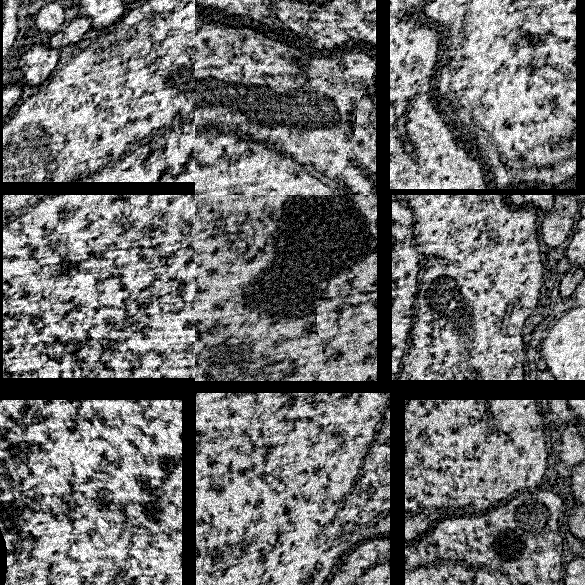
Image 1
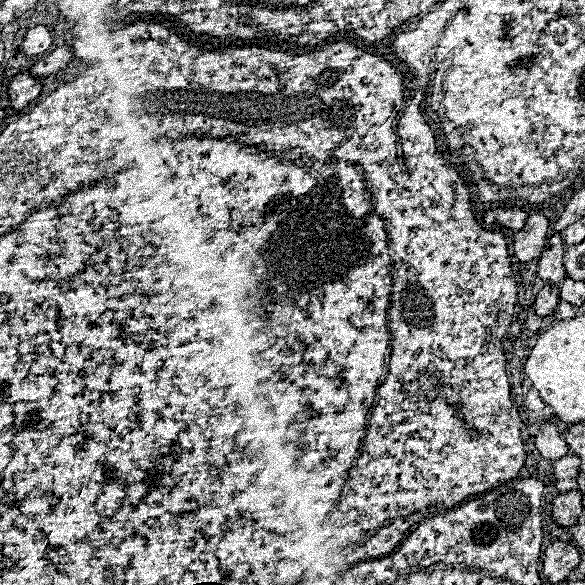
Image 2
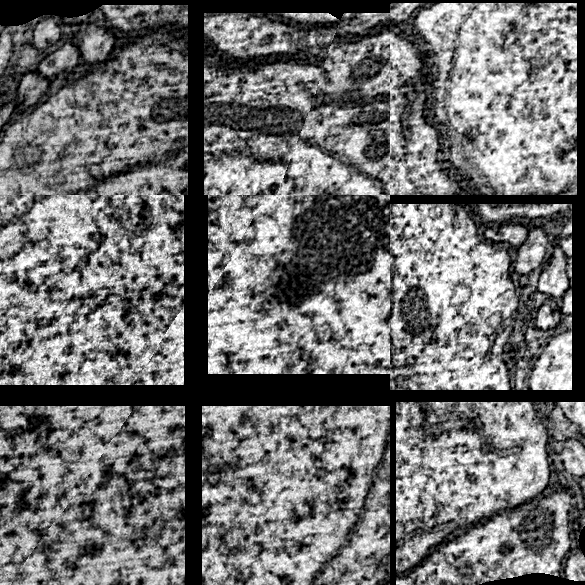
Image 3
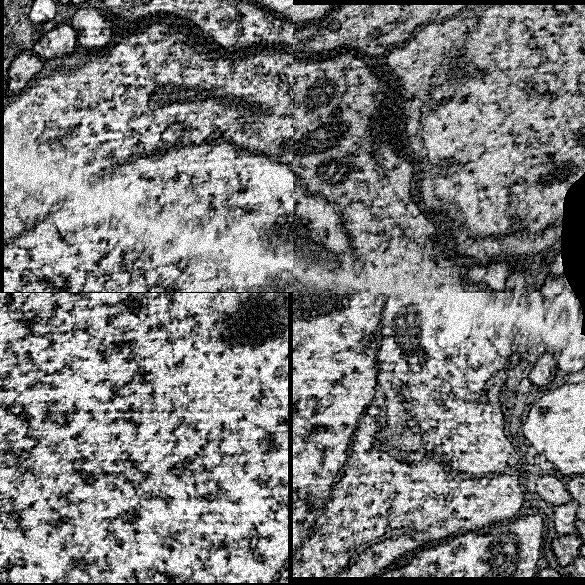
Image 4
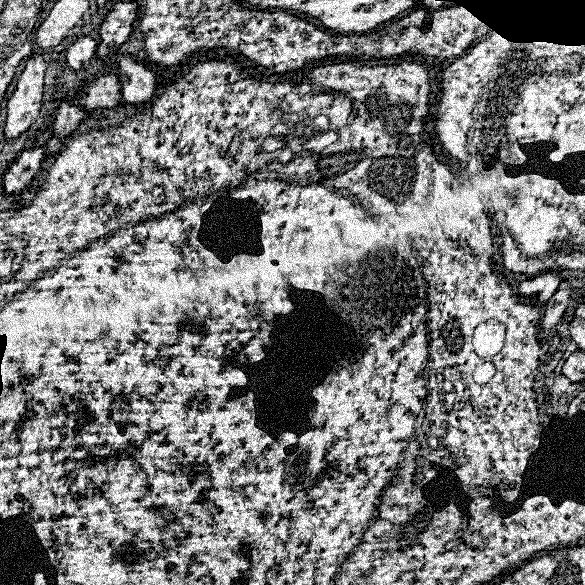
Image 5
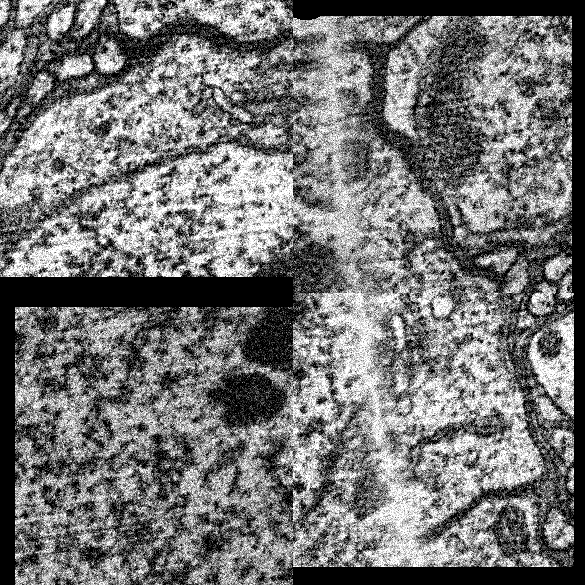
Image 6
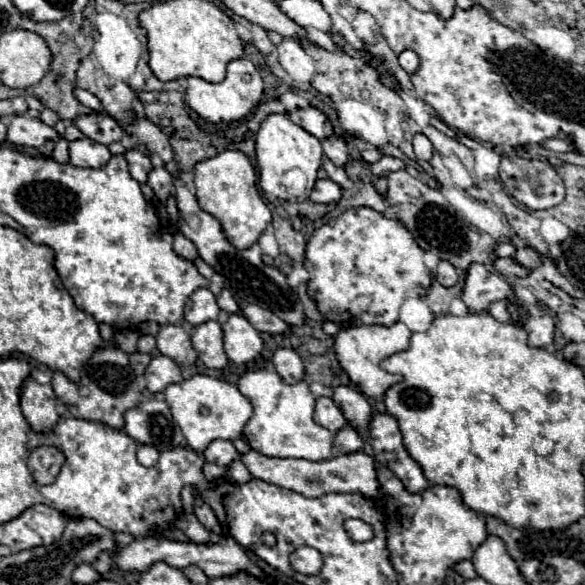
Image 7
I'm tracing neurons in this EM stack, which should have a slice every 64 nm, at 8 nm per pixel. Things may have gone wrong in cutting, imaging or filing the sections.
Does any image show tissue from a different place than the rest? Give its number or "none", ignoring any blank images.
7

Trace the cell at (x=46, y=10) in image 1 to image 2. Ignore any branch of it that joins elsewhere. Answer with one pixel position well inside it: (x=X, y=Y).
(x=38, y=41)

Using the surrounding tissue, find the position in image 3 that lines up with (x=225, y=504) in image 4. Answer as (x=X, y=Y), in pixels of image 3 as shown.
(x=259, y=503)

